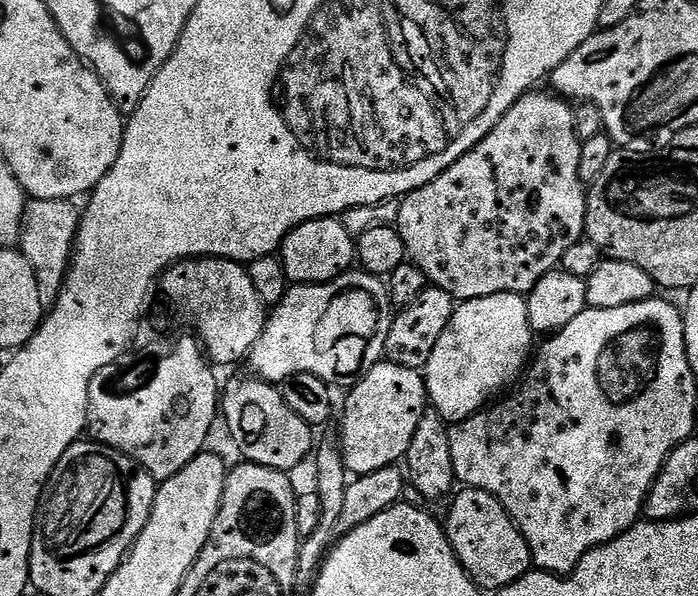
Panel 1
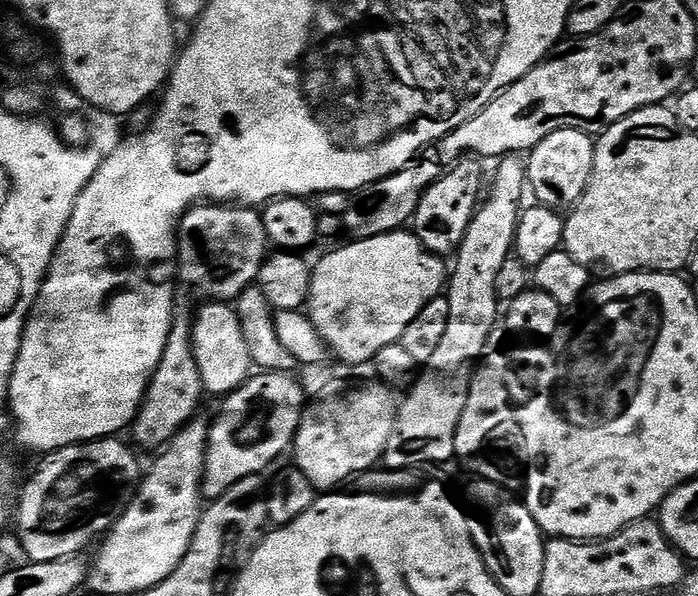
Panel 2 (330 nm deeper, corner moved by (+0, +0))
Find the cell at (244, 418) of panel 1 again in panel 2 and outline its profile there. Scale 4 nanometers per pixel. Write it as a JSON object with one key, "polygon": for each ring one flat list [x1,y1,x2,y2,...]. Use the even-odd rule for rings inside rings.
{"polygon":[[204,302,201,305,192,320,194,362,198,362,198,374,205,393,209,397,223,398,245,384,248,377,253,375,254,365,235,307,228,302]]}

